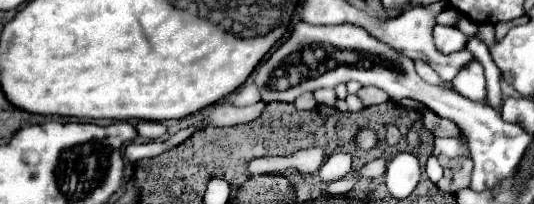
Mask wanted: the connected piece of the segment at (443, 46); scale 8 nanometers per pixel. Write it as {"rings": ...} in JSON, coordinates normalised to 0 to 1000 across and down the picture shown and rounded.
{"rings":[[[816,123],[813,132],[813,201],[816,201],[816,240],[824,260],[850,260],[873,230],[876,181],[843,123]]]}

